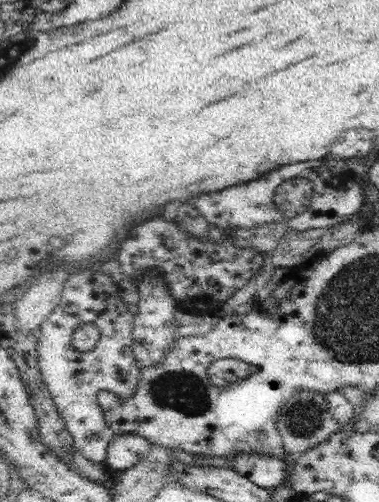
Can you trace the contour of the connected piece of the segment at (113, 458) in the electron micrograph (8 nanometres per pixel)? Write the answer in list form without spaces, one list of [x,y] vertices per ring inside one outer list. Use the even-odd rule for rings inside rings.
[[[122,433],[114,435],[107,449],[105,472],[115,475],[146,459],[151,443],[140,435]]]

